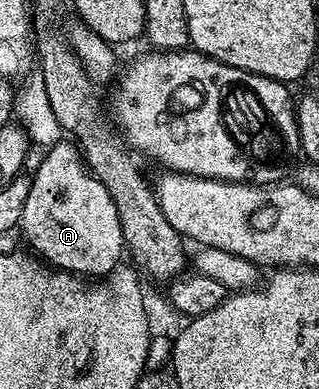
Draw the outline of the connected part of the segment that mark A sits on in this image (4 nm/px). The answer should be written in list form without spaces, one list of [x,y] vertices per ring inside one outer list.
[[[61,140],[46,150],[39,170],[32,174],[28,200],[20,223],[21,233],[26,233],[30,241],[29,249],[41,256],[49,265],[79,276],[105,276],[119,265],[121,254],[124,254],[122,229],[112,204],[112,196],[100,184],[97,178],[86,169],[80,150],[73,141]]]

